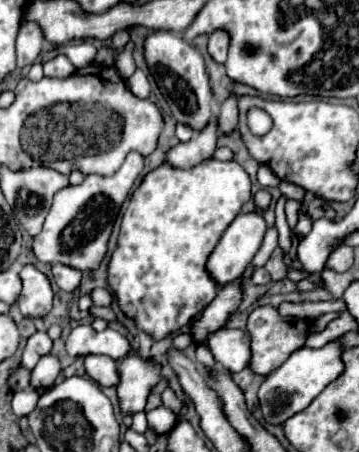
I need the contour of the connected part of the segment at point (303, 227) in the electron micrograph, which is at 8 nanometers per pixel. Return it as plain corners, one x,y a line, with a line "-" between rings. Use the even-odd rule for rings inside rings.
299,212
299,220
297,220
297,226
295,226
295,234
297,234
297,238
305,236
305,234
311,230
311,224
313,224
311,216
309,216
309,214

